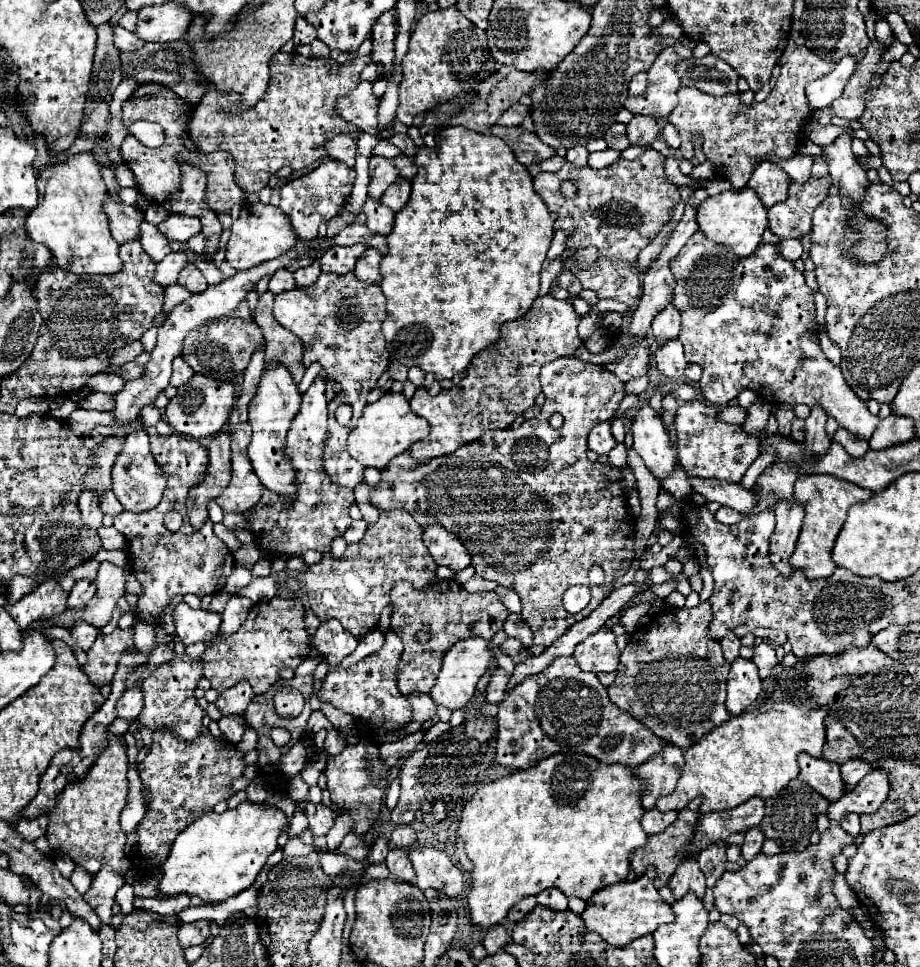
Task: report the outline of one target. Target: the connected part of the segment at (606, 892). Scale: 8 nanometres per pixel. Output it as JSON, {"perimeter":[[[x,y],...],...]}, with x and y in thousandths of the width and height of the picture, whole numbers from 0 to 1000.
{"perimeter":[[[699,904],[697,908],[692,908],[688,912],[675,912],[675,914],[651,920],[642,929],[642,935],[638,935],[632,949],[638,958],[638,962],[649,964],[660,976],[682,978],[690,970],[708,966],[718,956],[732,953],[732,941],[725,933],[718,931],[714,918],[710,916],[710,906],[705,908]]]}

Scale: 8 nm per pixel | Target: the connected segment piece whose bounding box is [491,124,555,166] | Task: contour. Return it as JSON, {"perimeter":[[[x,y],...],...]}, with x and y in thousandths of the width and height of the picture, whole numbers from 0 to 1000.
{"perimeter":[[[534,130],[534,139],[542,141],[547,147],[551,147],[551,151],[555,151],[555,155],[560,157],[562,168],[566,168],[568,172],[575,170],[586,170],[599,161],[603,161],[603,153],[590,149],[582,137],[573,137],[566,130],[560,132],[549,132],[549,130]]]}

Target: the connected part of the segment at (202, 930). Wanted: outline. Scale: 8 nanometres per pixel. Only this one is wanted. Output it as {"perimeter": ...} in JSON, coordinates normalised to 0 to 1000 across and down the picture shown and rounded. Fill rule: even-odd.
{"perimeter":[[[214,951],[208,956],[197,956],[195,958],[195,976],[199,980],[221,976],[227,970],[227,951]]]}

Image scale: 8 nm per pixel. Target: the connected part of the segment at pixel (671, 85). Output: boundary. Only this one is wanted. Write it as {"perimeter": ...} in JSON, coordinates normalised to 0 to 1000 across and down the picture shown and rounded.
{"perimeter":[[[732,48],[723,50],[721,56],[716,56],[708,68],[705,77],[705,89],[701,97],[692,101],[684,101],[679,105],[679,112],[686,114],[688,118],[699,118],[699,120],[710,120],[710,122],[725,122],[729,114],[736,110],[736,91],[738,79],[734,68],[742,60],[734,54]]]}

